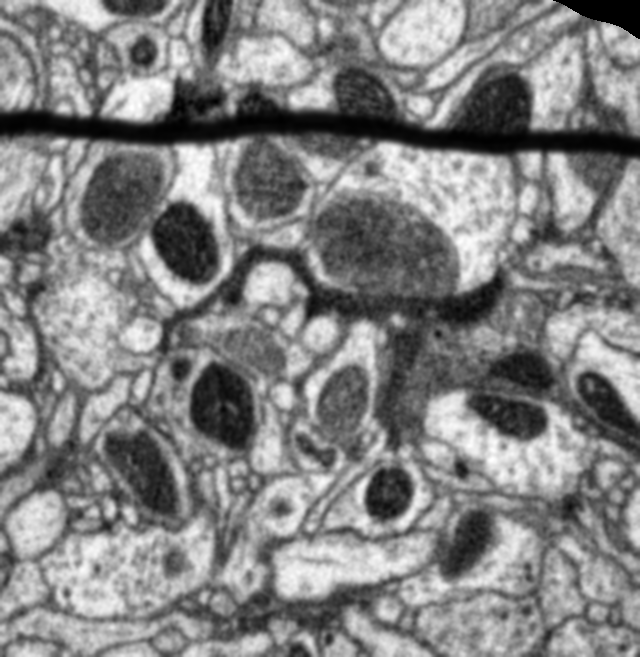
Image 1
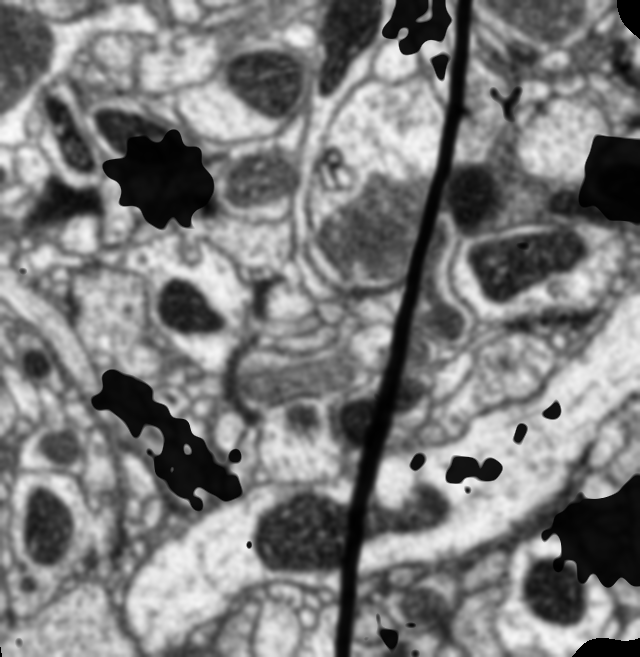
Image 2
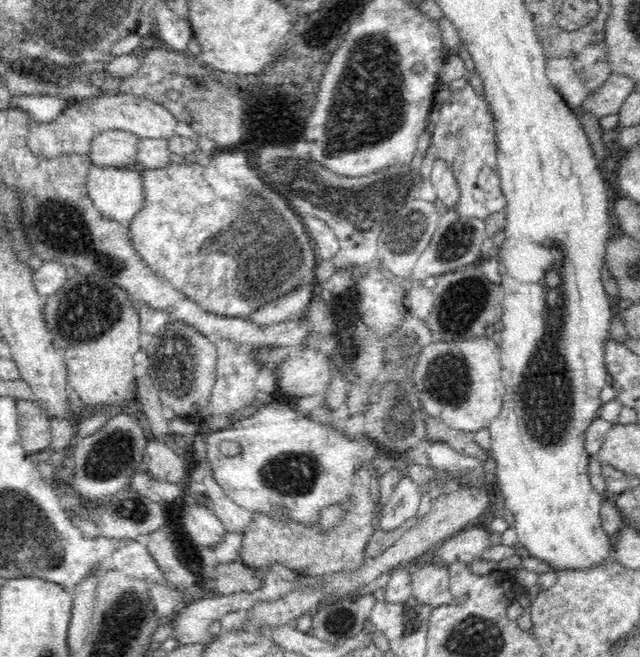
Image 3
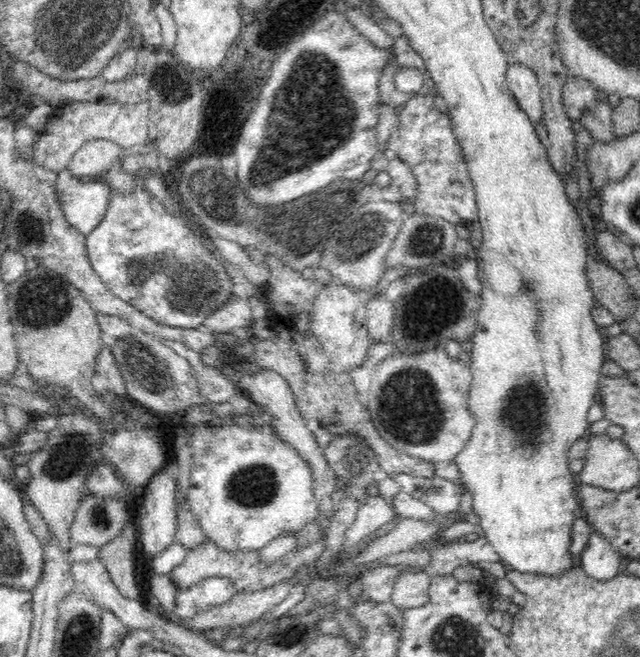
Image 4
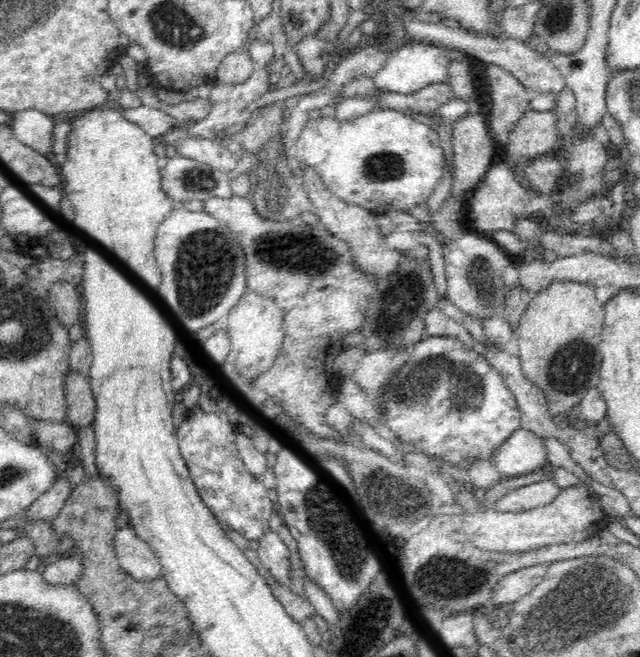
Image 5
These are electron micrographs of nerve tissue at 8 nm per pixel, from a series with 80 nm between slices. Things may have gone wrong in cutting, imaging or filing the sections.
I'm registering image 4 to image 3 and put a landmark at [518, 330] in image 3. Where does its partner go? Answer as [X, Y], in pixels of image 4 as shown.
[494, 351]

